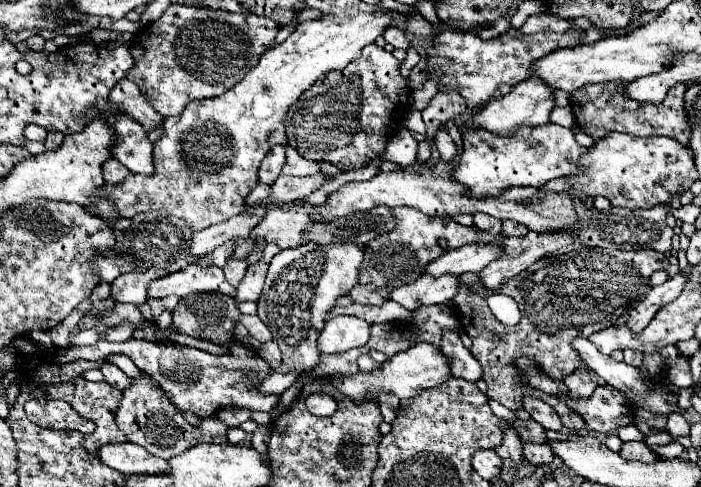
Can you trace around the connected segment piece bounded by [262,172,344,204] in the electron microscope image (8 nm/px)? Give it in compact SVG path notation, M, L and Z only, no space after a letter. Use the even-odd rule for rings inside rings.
M336 172L336 174L314 174L314 176L280 176L274 186L272 186L272 194L262 200L262 204L282 204L282 202L294 202L294 200L302 200L306 198L308 194L320 190L326 182L332 182L336 180L340 174L344 172Z

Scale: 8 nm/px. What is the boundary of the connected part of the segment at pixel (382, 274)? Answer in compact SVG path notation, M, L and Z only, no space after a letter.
M394 208L394 214L398 218L396 228L390 234L366 244L366 258L358 276L358 280L364 284L394 290L398 286L414 282L422 274L426 264L442 256L446 250L476 242L476 226L462 226L448 218L430 218L414 208Z

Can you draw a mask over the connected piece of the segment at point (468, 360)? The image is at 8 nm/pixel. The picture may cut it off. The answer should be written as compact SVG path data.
M446 332L442 338L442 352L450 364L452 376L466 378L470 382L476 382L482 378L482 366L478 360L470 354L470 350L462 344L460 336L456 332Z

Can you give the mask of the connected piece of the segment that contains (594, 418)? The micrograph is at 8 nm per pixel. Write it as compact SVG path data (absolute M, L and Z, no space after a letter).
M608 384L598 386L590 398L580 402L574 402L568 396L568 406L576 410L584 418L586 426L598 434L612 434L616 428L634 420L634 412L624 406L624 396Z

